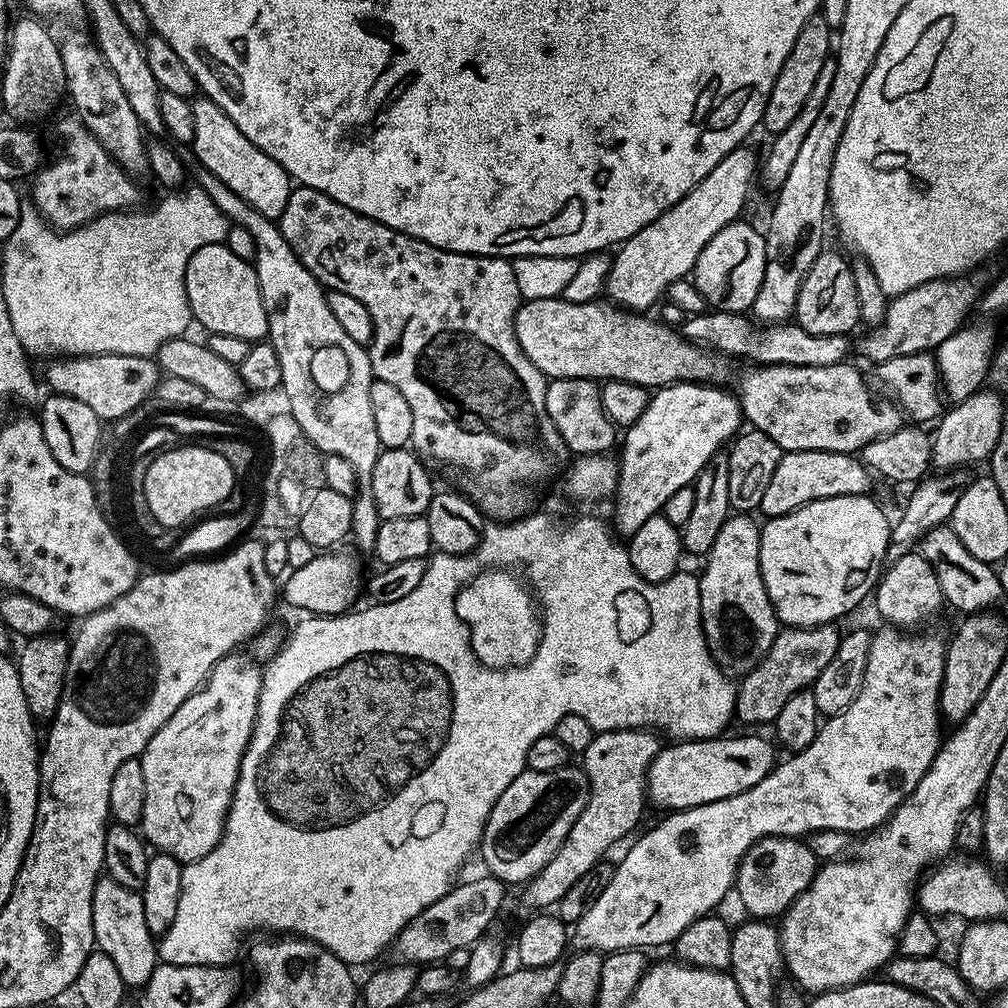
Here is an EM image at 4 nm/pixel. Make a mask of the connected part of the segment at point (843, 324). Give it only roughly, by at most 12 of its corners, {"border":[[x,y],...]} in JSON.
{"border":[[831,250],[810,266],[794,320],[810,334],[861,323],[852,265]]}

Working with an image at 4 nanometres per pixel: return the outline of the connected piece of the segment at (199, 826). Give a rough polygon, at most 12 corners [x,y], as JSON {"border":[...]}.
{"border":[[229,653],[138,757],[139,831],[183,865],[224,833],[264,672]]}

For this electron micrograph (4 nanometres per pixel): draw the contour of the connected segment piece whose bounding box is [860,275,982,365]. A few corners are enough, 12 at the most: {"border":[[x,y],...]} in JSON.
{"border":[[967,275],[887,301],[860,340],[873,365],[932,352],[982,295]]}

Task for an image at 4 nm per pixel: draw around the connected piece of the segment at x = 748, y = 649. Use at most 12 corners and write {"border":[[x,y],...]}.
{"border":[[732,514],[703,561],[700,621],[743,678],[778,631],[761,525]]}

